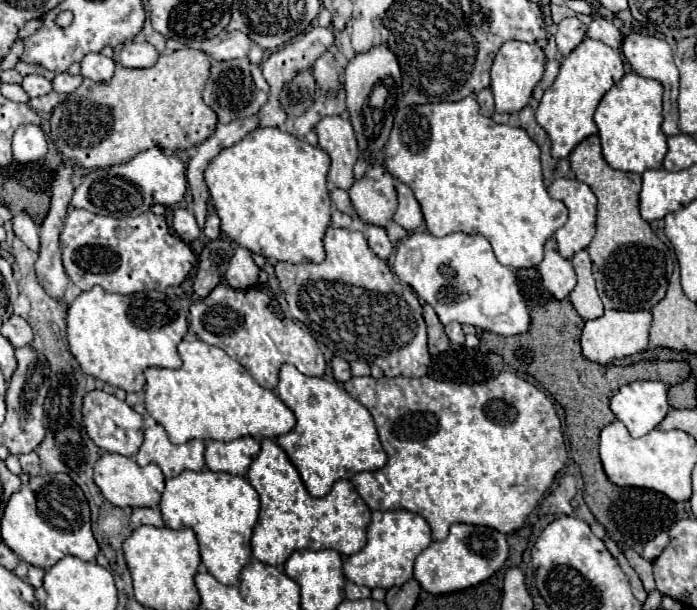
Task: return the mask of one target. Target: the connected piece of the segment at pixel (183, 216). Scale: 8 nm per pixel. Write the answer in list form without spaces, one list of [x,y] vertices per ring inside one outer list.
[[[174,208],[172,212],[172,228],[184,242],[192,242],[198,238],[200,228],[194,220],[194,216],[186,208]]]

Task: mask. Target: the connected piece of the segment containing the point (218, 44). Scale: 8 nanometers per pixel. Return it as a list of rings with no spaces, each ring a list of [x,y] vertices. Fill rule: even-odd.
[[[224,30],[216,38],[210,38],[202,44],[202,50],[214,60],[234,60],[246,58],[254,42],[240,30]]]

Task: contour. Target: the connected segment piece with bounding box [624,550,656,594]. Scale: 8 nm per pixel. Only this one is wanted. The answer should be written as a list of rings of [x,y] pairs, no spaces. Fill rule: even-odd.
[[[626,550],[624,556],[628,558],[630,566],[638,572],[638,576],[640,576],[640,580],[642,580],[642,584],[644,584],[644,590],[650,594],[650,592],[656,588],[656,586],[654,586],[654,578],[652,578],[652,564],[646,562],[646,560],[644,560],[638,552],[634,552],[634,550]]]

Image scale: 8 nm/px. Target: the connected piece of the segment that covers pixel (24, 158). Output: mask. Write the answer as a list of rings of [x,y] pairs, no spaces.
[[[20,126],[12,138],[12,158],[16,164],[30,164],[42,160],[48,152],[48,144],[40,126]]]

